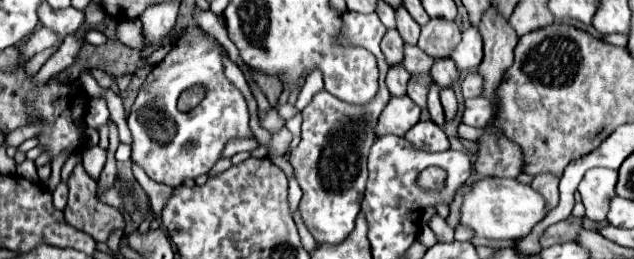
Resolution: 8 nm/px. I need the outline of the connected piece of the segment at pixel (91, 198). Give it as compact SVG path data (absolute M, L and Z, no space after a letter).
M77 163L69 181L69 201L65 207L65 219L75 229L89 233L95 241L105 243L115 227L125 227L121 213L97 199L97 183Z

